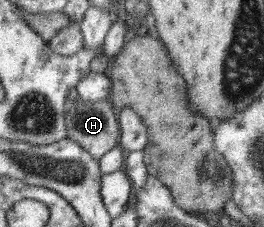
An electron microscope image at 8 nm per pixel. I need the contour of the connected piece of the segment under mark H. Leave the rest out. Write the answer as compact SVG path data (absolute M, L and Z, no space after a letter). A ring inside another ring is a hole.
M78 96L67 104L66 123L69 137L97 160L120 145L119 113L109 99L93 104Z

